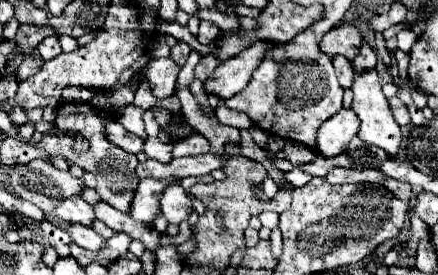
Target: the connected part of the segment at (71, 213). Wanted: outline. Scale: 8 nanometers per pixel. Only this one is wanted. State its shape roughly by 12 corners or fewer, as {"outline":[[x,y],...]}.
{"outline":[[69,197],[51,213],[57,221],[91,227],[93,207],[81,197]]}

